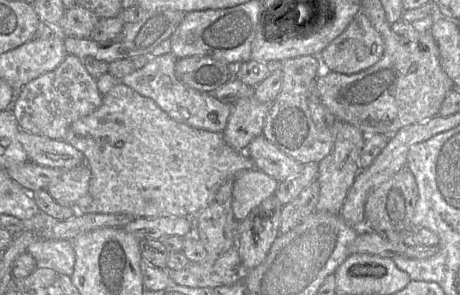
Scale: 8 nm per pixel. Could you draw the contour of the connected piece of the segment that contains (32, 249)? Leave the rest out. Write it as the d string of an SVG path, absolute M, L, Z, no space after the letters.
M37 239L27 247L26 252L36 260L37 267L50 268L69 277L74 272L75 252L70 240Z

